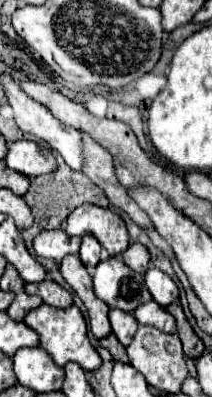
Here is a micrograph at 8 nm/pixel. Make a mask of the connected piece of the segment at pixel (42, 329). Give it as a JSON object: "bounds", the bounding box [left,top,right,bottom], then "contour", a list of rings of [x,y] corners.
{"bounds":[24,303,102,371],"contour":[[[42,303],[40,307],[32,309],[24,317],[24,321],[26,321],[28,327],[32,327],[40,335],[40,345],[52,355],[56,365],[64,367],[68,361],[76,361],[84,371],[94,371],[102,365],[102,357],[92,347],[92,343],[88,339],[86,321],[84,321],[84,317],[82,317],[82,313],[76,305],[70,305],[66,309],[56,309],[56,307],[50,307],[50,305]]]}

